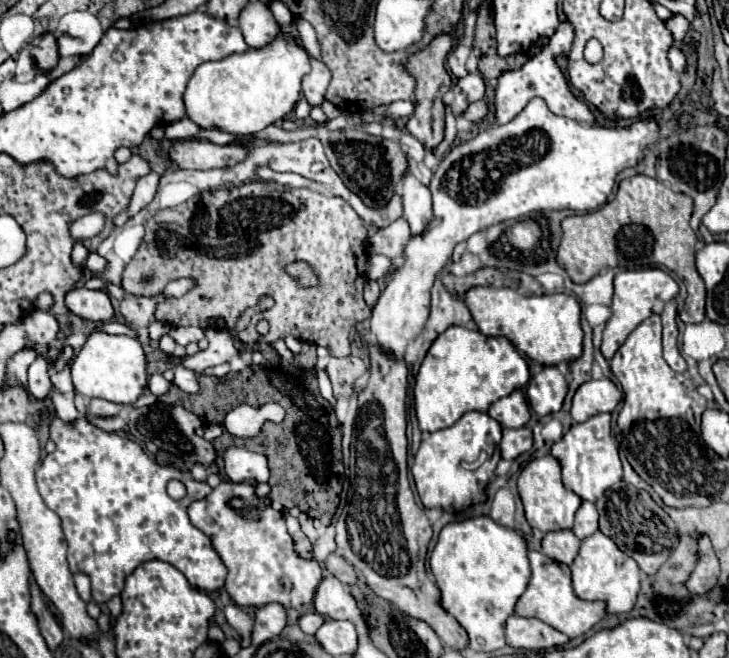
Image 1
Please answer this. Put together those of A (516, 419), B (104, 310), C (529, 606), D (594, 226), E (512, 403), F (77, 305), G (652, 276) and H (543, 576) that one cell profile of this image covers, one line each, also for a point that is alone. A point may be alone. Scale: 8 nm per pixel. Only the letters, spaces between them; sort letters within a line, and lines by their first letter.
A E
B F
C H
D
G

